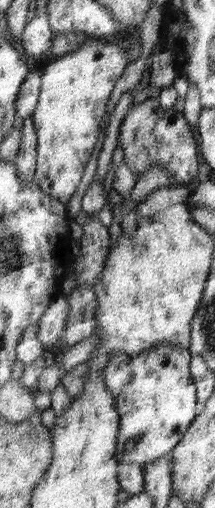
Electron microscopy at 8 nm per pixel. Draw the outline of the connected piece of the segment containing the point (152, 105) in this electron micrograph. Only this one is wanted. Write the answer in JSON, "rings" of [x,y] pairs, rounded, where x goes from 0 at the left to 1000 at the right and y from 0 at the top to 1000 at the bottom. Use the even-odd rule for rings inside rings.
{"rings":[[[735,191],[679,193],[660,203],[605,215],[572,244],[553,250],[549,287],[577,297],[572,315],[600,335],[647,352],[698,323],[753,323],[819,354],[805,366],[898,364],[907,346],[926,343],[926,287],[879,240],[823,213],[758,213]]]}

